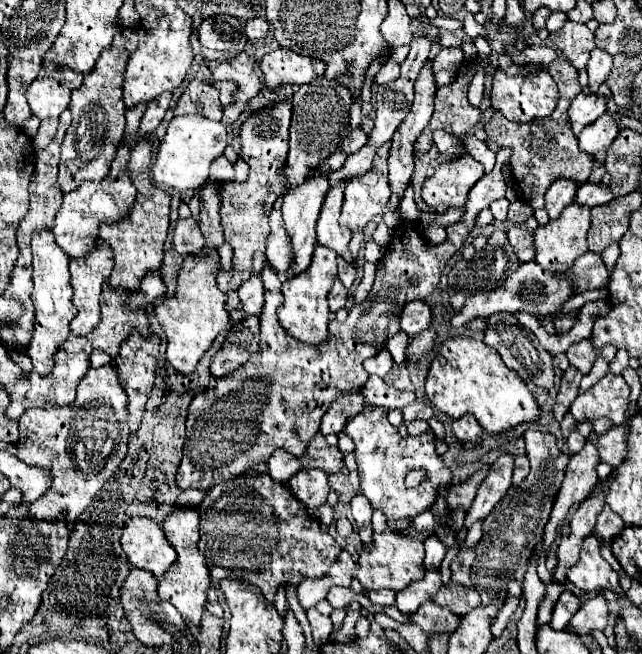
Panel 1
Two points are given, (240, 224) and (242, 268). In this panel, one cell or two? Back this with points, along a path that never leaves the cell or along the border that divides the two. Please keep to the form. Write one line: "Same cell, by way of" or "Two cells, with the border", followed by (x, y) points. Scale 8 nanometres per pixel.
Same cell, by way of (248, 246)

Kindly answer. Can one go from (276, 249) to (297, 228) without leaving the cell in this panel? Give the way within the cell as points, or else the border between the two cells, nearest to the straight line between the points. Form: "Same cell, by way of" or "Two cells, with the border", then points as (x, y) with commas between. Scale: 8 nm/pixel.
Two cells, with the border (281, 210), (284, 219), (284, 224), (291, 240), (294, 255), (294, 263), (290, 266), (290, 269), (287, 271), (285, 278)

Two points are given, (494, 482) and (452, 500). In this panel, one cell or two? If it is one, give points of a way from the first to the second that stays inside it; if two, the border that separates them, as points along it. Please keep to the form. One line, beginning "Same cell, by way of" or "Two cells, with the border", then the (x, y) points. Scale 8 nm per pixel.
Two cells, with the border (466, 510), (469, 510), (471, 503), (473, 503), (477, 487), (481, 486), (481, 481), (489, 473), (491, 466)

